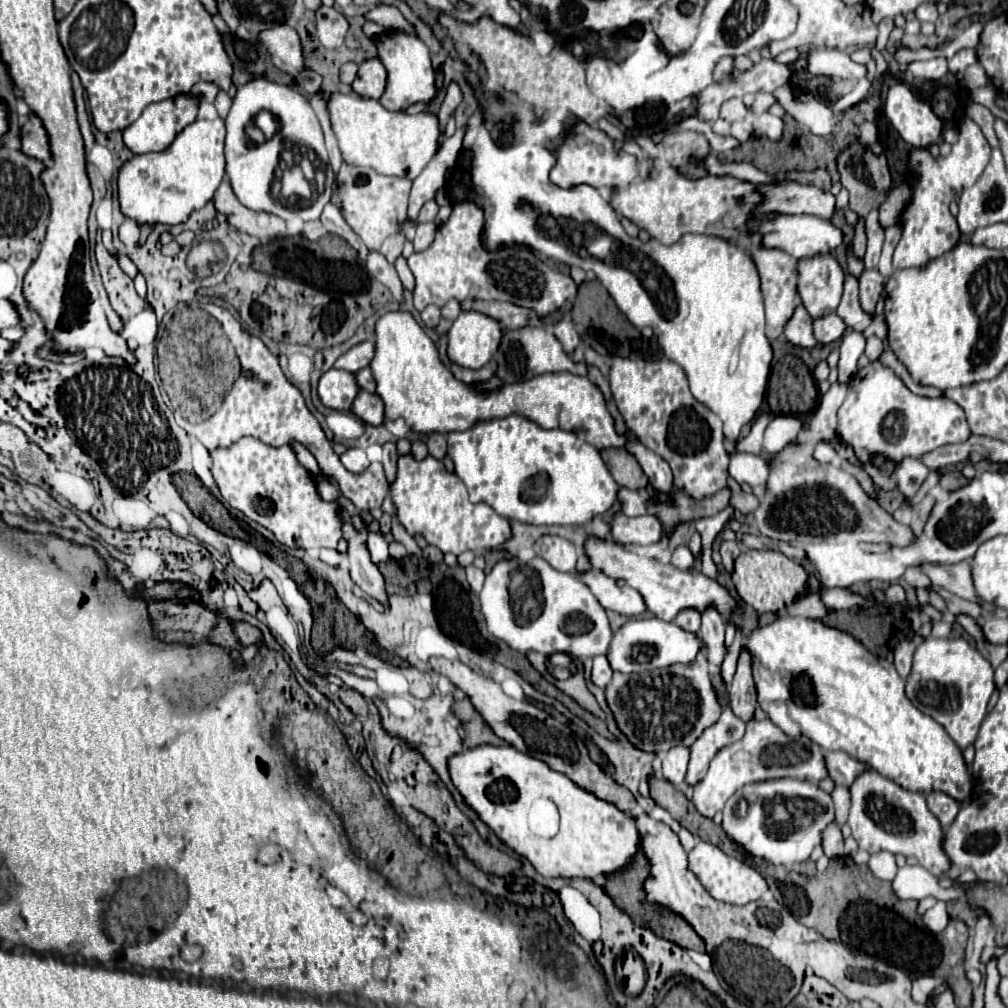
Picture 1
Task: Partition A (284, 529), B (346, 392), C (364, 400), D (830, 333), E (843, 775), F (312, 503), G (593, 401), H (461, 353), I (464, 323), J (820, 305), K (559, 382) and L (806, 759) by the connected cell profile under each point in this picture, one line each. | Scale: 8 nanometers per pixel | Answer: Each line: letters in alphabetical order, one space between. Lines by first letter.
A F
B
C
D
E
G K
H I
J
L

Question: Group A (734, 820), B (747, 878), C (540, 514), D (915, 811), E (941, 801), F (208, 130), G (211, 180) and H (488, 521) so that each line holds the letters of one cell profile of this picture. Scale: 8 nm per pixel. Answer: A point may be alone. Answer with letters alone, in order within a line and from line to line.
A
B
C
D
E
F G
H

